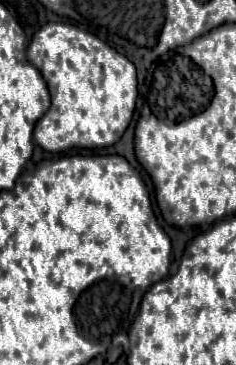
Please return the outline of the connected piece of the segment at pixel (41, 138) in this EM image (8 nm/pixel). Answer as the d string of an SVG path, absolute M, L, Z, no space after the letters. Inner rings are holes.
M46 23L34 37L28 47L28 63L34 65L44 81L48 83L52 105L44 113L44 117L34 127L34 141L50 151L50 153L66 153L72 149L98 149L98 147L110 147L128 129L134 107L136 107L136 67L132 61L128 61L124 55L120 55L116 49L108 47L104 41L100 41L96 35L82 31L70 23Z

